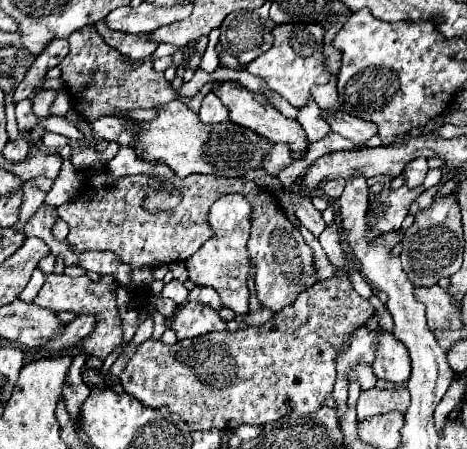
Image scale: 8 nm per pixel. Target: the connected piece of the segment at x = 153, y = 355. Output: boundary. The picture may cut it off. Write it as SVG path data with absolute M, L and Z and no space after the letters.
M339 269L337 277L333 279L325 279L325 281L319 281L315 283L315 287L309 287L307 291L303 291L303 295L299 295L299 299L295 301L295 305L291 307L285 307L279 315L275 315L271 321L267 321L265 325L261 327L247 327L247 329L239 329L235 333L231 331L223 331L223 333L207 333L207 335L201 335L201 337L195 337L195 339L183 339L183 341L177 341L175 345L163 345L161 341L145 341L137 347L137 351L133 353L133 357L129 359L127 367L123 369L123 373L119 375L119 381L125 389L125 393L133 395L135 399L139 399L141 403L145 403L147 407L163 407L167 405L169 411L173 413L179 413L191 429L199 429L199 431L207 431L207 429L237 429L239 425L243 423L249 423L249 425L265 425L265 423L271 423L271 421L277 421L279 417L283 417L287 411L297 411L299 415L307 415L307 413L313 413L317 411L319 407L325 405L325 397L333 391L333 383L335 383L335 355L345 349L349 345L349 339L351 339L351 333L359 327L365 325L365 321L373 317L373 307L367 299L359 297L351 285L351 281L347 279L345 271Z

